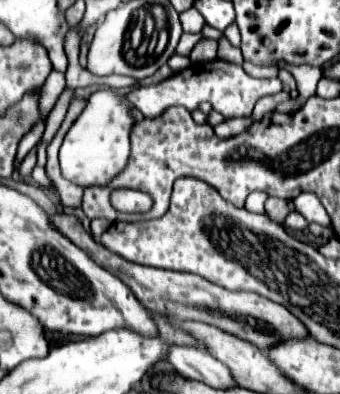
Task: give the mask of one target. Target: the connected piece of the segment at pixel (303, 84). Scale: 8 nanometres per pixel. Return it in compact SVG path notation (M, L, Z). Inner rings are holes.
M279 61L277 66L292 72L292 76L296 78L298 92L300 92L298 98L308 100L316 92L316 84L322 78L322 68L316 68L316 66L293 66L284 61Z

